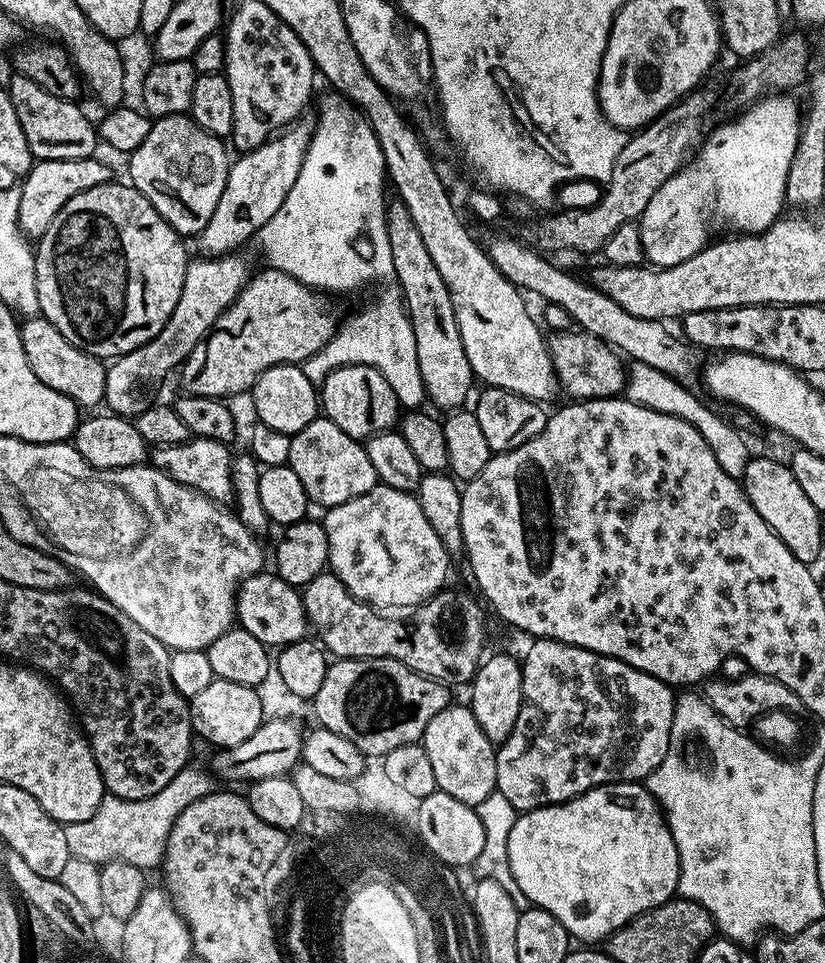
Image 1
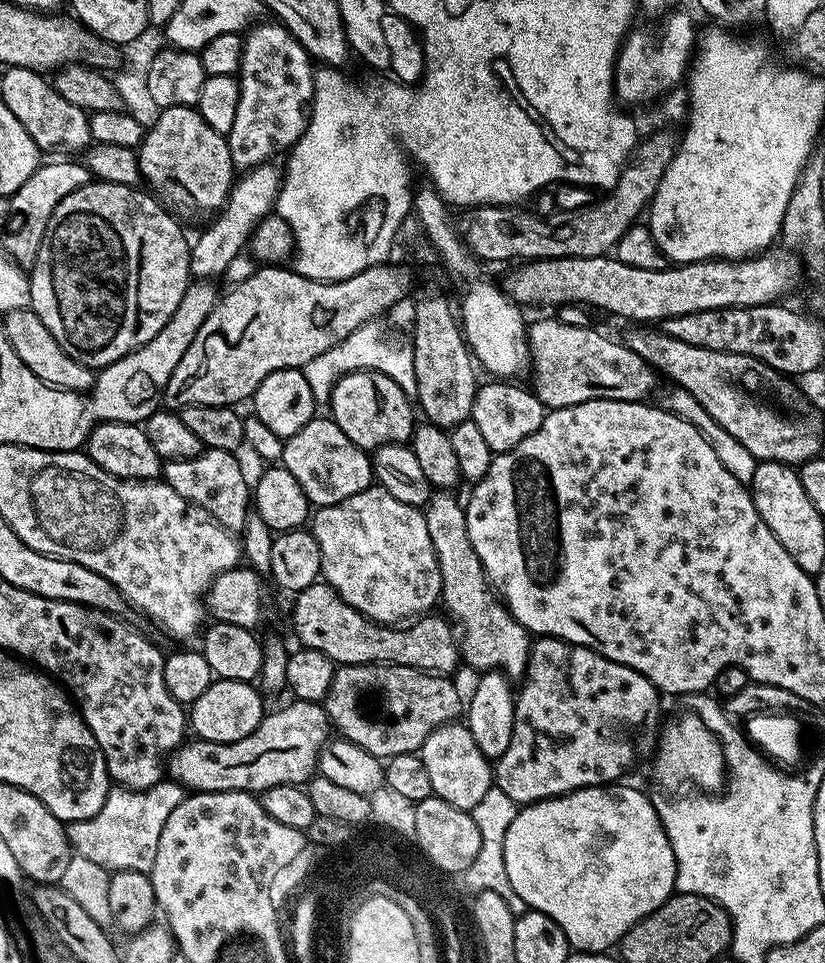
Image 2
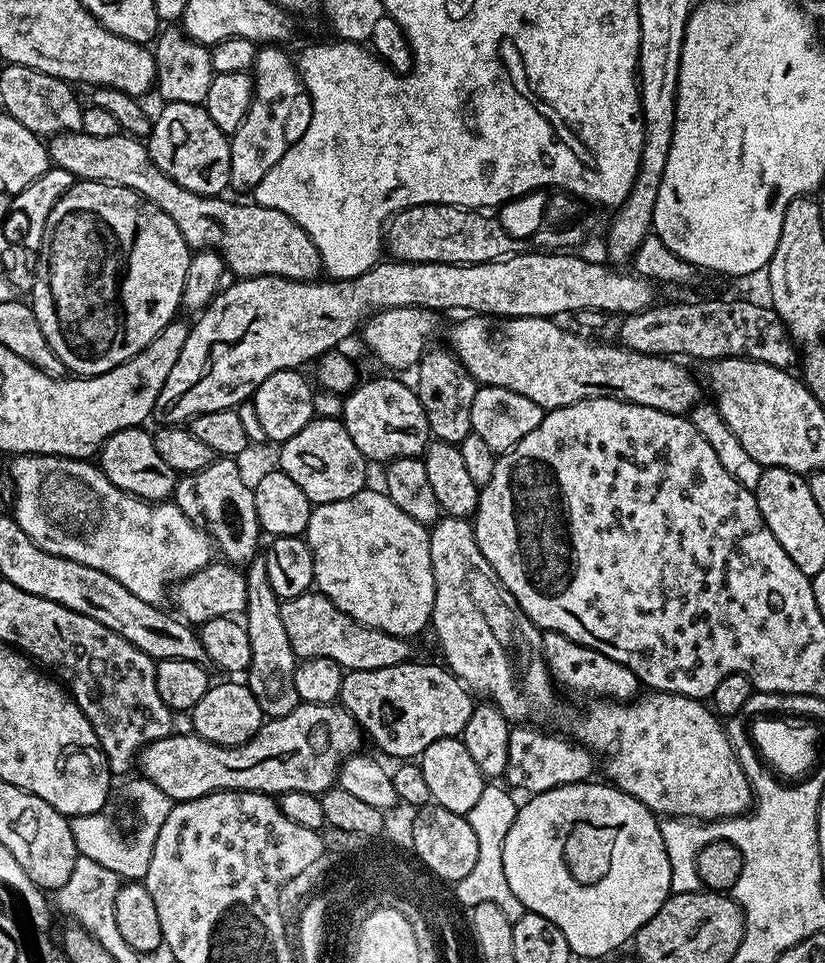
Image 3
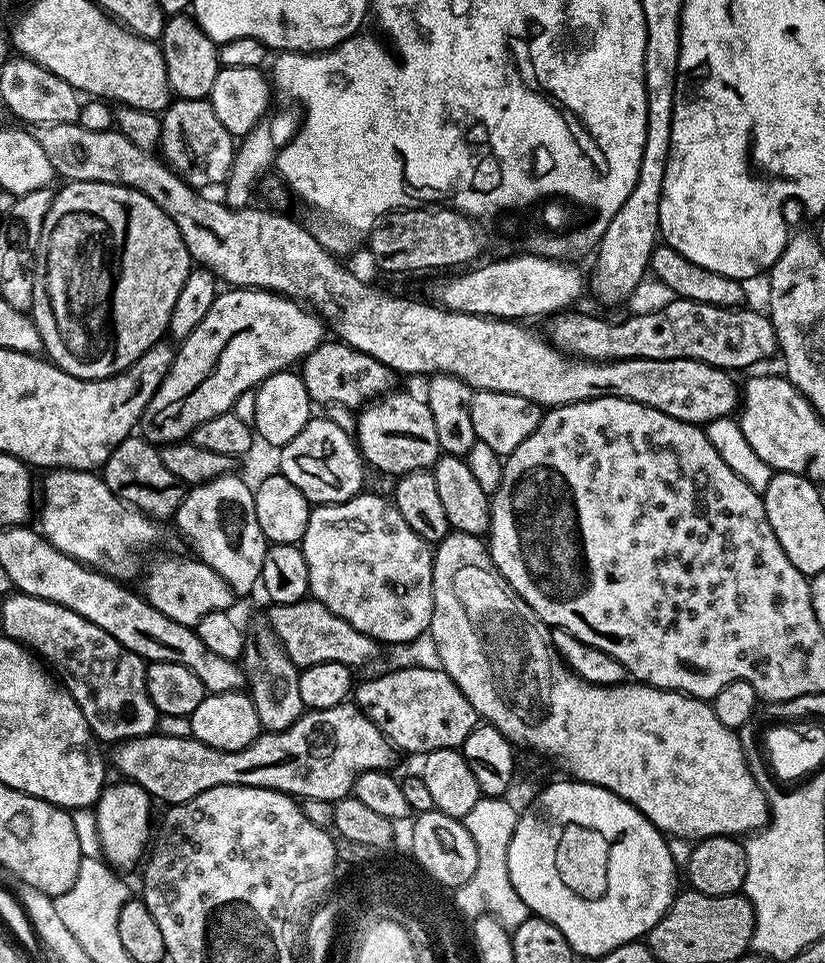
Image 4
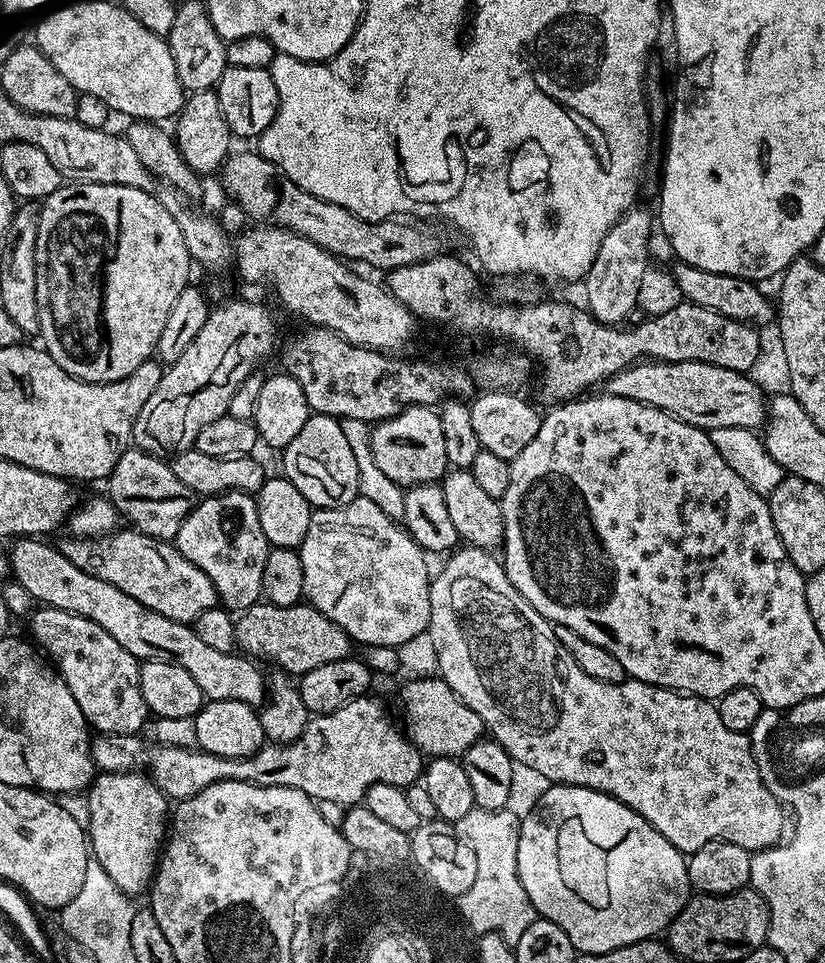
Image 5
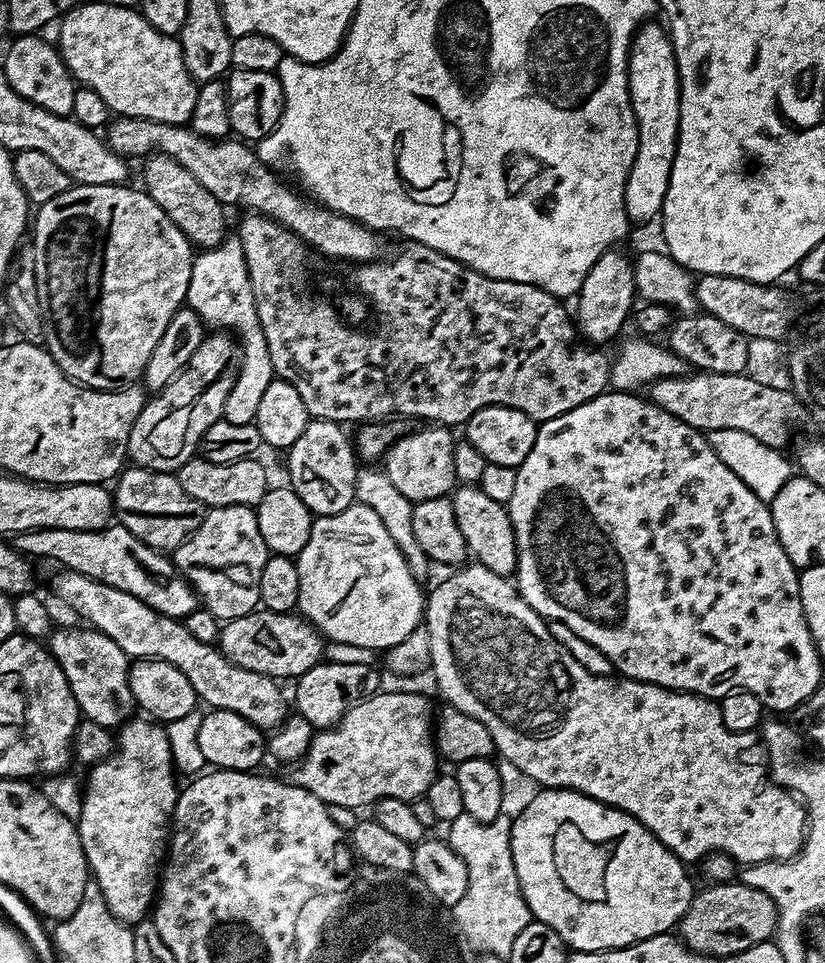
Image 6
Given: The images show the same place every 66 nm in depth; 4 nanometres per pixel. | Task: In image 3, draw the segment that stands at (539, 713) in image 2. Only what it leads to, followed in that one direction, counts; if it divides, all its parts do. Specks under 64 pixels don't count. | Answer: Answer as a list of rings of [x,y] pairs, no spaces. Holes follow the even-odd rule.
[[[544,632],[540,649],[544,652],[548,673],[561,689],[569,688],[572,692],[592,696],[588,698],[603,698],[621,702],[635,700],[641,691],[642,685],[634,674],[634,670],[630,670],[626,666],[622,666],[622,662],[614,662],[614,658],[606,658],[606,654],[602,654],[590,646],[582,646],[562,634]],[[516,726],[508,733],[508,757],[506,758],[506,770],[503,779],[507,787],[512,790],[521,788],[524,794],[535,794],[561,788],[567,784],[582,784],[593,779],[592,771],[597,771],[598,760],[589,749],[585,748],[579,742],[573,742],[571,739],[563,740],[560,736],[551,736],[536,726]]]

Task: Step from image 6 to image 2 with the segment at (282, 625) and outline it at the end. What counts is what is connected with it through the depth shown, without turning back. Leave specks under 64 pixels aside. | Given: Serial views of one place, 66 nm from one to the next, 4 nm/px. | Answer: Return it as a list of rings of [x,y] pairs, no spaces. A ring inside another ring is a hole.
[[[317,582],[306,586],[306,590],[295,593],[296,605],[292,608],[292,628],[296,631],[299,643],[310,650],[318,650],[326,654],[333,664],[337,666],[347,664],[397,664],[398,666],[410,666],[421,670],[431,670],[436,674],[452,674],[456,663],[461,663],[460,645],[457,633],[453,625],[443,615],[425,614],[413,619],[407,626],[389,626],[387,624],[375,624],[370,618],[366,618],[354,606],[350,606],[343,600],[329,584]]]

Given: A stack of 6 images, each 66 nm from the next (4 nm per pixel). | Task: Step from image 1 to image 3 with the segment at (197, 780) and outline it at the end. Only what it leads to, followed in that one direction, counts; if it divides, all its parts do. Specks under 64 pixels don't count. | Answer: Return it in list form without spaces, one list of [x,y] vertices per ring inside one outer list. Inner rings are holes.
[[[137,778],[127,784],[127,796],[136,801],[136,826],[131,836],[124,836],[117,832],[114,825],[110,824],[107,813],[94,815],[73,816],[69,819],[71,833],[74,834],[74,842],[77,853],[90,858],[101,866],[119,874],[121,879],[130,882],[140,882],[146,876],[150,868],[151,855],[154,852],[154,844],[157,842],[158,832],[166,817],[170,814],[174,801],[166,796],[158,786],[145,778]]]

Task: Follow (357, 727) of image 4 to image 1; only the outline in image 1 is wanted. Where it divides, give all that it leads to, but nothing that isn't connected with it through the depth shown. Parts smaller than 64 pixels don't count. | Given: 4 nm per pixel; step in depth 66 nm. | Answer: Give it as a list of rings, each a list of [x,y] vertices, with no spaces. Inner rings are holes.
[[[295,718],[265,720],[245,742],[214,752],[212,766],[210,765],[213,775],[218,780],[220,778],[242,784],[262,778],[289,775],[302,758],[304,729],[302,730],[300,723],[301,721]]]

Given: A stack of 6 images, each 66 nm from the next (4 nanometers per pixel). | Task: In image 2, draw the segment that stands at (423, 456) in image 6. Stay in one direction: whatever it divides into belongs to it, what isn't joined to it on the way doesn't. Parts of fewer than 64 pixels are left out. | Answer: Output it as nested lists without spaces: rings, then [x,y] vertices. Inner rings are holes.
[[[347,372],[330,389],[332,412],[330,418],[354,442],[354,446],[375,450],[387,444],[408,444],[418,416],[412,413],[413,401],[385,372]]]

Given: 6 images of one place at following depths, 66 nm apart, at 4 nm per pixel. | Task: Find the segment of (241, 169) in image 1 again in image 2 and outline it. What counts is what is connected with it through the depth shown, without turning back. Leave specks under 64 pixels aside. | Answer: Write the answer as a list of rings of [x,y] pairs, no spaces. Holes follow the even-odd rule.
[[[269,162],[251,168],[233,183],[223,208],[219,209],[216,221],[201,234],[197,240],[191,241],[188,250],[188,270],[197,281],[212,282],[220,276],[236,260],[240,247],[247,245],[256,225],[273,211],[276,196],[280,192],[282,172],[275,163]]]

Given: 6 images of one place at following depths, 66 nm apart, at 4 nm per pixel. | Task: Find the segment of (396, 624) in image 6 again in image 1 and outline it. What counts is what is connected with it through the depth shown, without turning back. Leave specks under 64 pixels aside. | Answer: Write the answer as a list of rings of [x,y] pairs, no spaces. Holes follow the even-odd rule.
[[[377,486],[358,498],[350,498],[323,513],[322,523],[328,543],[328,568],[363,604],[377,610],[408,608],[415,610],[432,599],[445,587],[450,553],[442,546],[442,538],[434,534],[426,514],[422,514],[420,501],[411,492]]]

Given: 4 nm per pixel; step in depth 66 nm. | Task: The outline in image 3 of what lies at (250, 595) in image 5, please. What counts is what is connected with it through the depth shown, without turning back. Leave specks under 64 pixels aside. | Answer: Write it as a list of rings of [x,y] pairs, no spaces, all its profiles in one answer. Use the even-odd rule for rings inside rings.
[[[217,458],[210,466],[181,475],[176,481],[174,503],[198,527],[208,533],[215,551],[225,561],[247,566],[258,555],[256,548],[262,539],[258,514],[254,506],[254,490],[241,481],[235,459]]]

